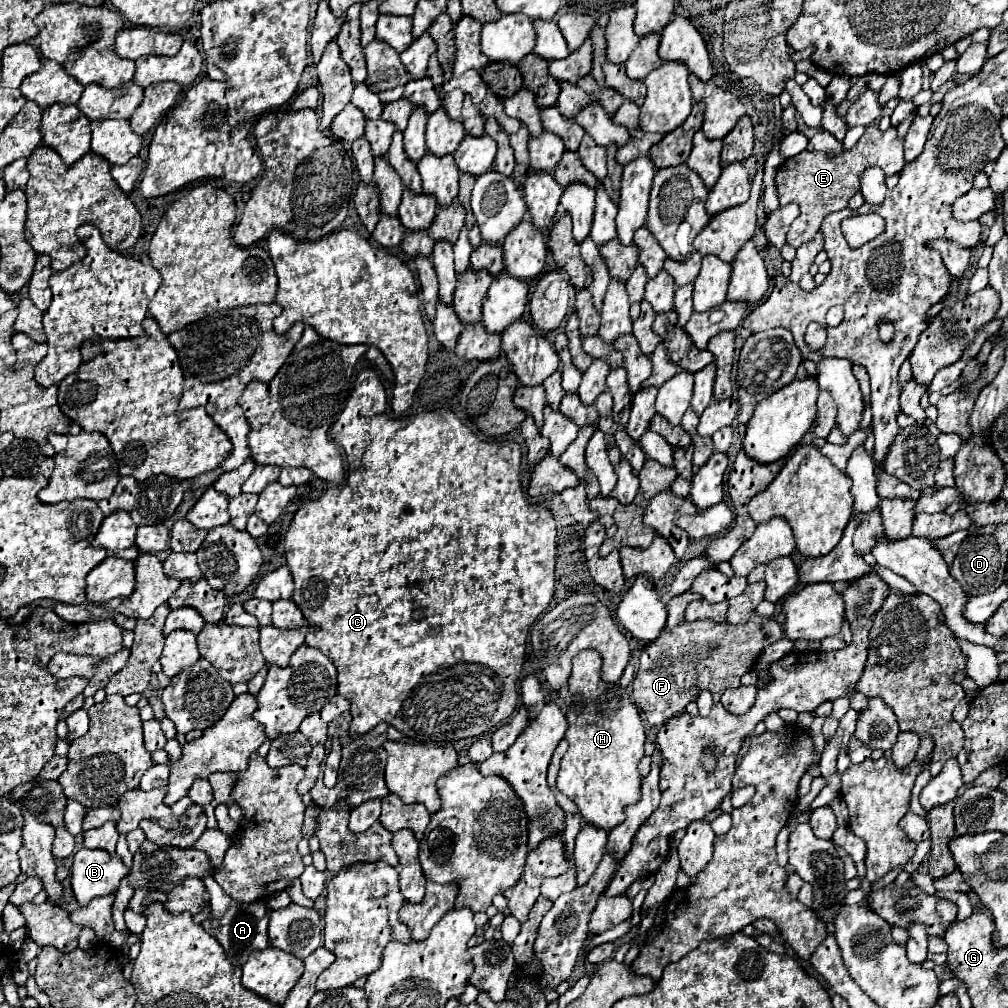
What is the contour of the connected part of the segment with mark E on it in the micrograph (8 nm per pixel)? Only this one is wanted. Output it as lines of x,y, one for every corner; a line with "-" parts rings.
868,125
860,141
838,157
828,157
826,153
802,151
800,155
788,159
774,177
780,205
782,207
788,203
800,205
800,217
796,217
794,225
788,231
788,239
786,239
788,245
800,247
808,243
808,239
814,239
822,219
828,213
846,209
848,201
856,193
860,193
860,179
868,167
880,167
884,175
896,175
906,163
902,143
904,141
896,135
894,127
890,127
888,131
880,131
876,125

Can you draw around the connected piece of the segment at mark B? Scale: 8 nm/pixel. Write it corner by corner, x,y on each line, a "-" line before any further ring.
82,847
70,867
70,883
74,897
80,905
88,905
90,899
114,893
120,879
128,873
120,857
108,855
108,851
96,851

